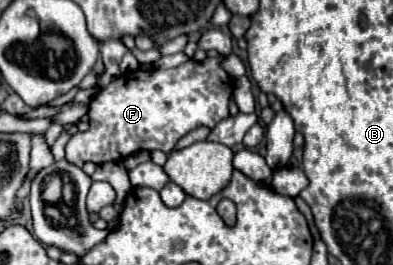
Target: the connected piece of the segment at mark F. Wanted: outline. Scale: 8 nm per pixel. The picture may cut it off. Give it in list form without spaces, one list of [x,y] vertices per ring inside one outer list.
[[[222,55],[206,57],[204,61],[188,59],[174,69],[146,69],[120,75],[90,101],[90,127],[70,137],[66,143],[66,161],[84,167],[84,163],[102,165],[122,161],[144,149],[170,153],[174,143],[192,129],[214,129],[216,123],[228,117],[232,97],[232,81],[222,61]]]

